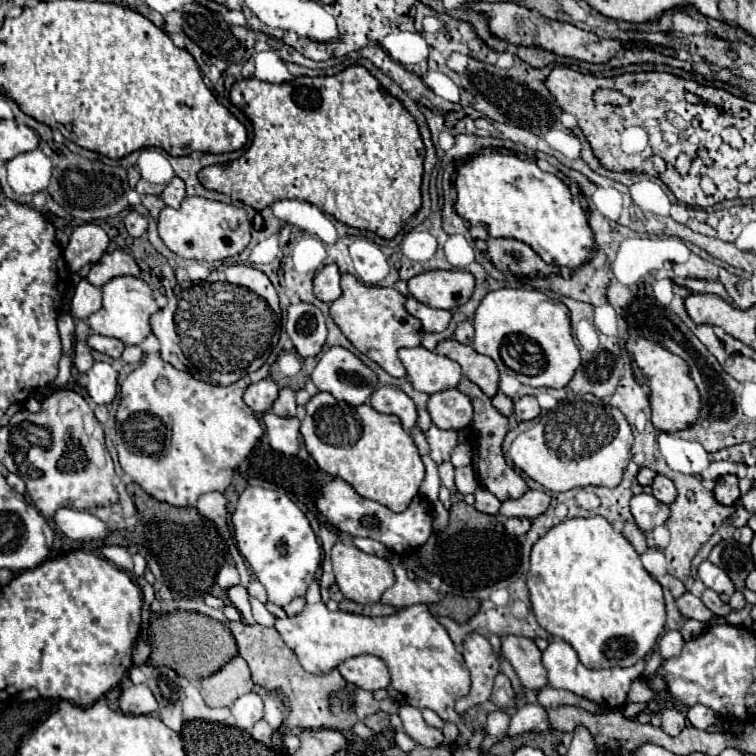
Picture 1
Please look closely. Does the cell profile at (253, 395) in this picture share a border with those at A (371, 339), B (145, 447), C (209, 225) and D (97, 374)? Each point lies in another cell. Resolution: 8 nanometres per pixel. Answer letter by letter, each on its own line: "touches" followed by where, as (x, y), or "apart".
A: apart
B: touches (244, 400)
C: apart
D: apart

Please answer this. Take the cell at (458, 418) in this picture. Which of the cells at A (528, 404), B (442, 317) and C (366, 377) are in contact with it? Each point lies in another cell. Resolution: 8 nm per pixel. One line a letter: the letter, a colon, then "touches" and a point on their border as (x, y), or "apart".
A: apart
B: apart
C: apart

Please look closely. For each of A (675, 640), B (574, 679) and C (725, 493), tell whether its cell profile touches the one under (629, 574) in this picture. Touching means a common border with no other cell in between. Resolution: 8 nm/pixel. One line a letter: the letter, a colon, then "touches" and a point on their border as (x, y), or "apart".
A: touches (657, 640)
B: touches (593, 667)
C: apart

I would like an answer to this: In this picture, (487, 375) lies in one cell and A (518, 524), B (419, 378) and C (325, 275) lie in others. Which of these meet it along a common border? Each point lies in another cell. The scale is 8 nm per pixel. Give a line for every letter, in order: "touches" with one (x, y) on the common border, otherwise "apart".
A: apart
B: touches (451, 359)
C: apart

